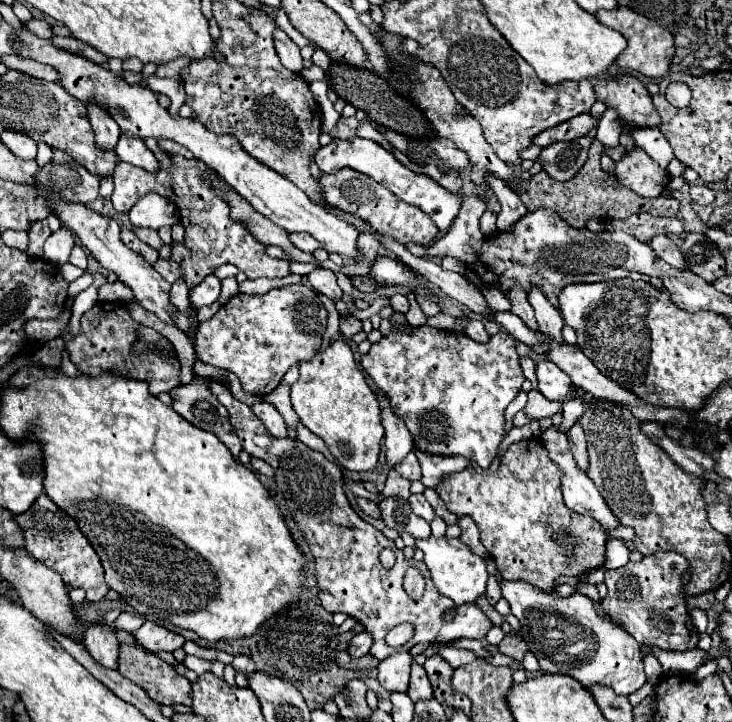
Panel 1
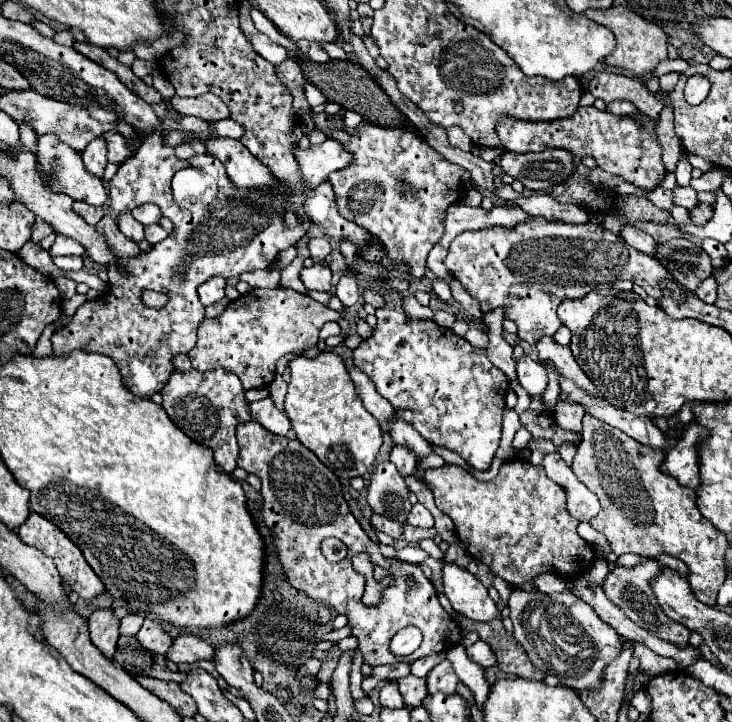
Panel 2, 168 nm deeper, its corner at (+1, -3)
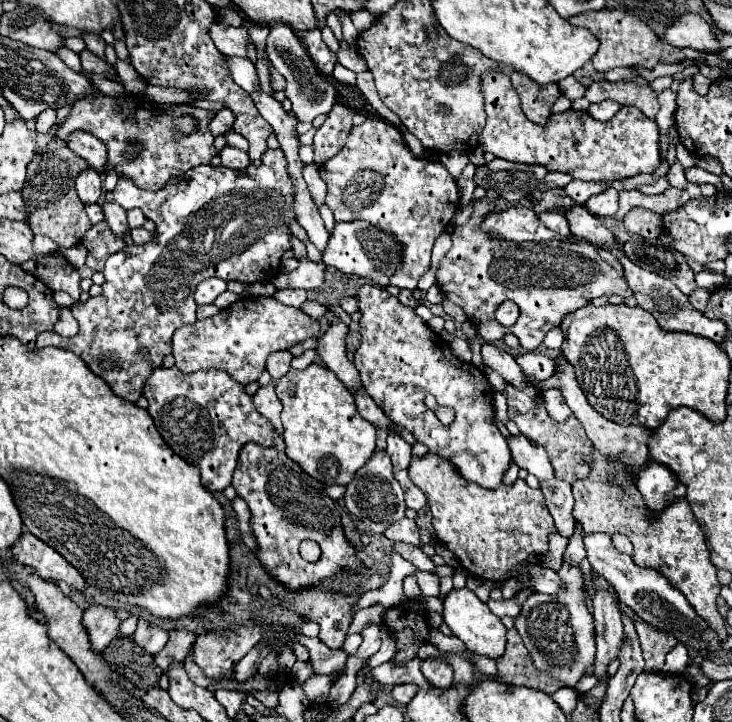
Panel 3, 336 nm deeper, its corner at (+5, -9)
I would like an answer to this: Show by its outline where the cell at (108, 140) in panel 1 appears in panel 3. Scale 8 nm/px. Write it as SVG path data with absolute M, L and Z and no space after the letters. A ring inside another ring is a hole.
M87 169L77 179L77 195L83 205L97 203L101 195L101 177L95 173L95 169Z

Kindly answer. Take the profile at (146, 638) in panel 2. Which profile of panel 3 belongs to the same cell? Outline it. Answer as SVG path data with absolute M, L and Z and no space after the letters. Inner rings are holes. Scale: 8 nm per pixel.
M139 617L137 629L133 633L133 639L137 645L141 645L143 649L147 649L149 653L159 653L163 649L163 645L167 643L169 635L167 631L163 631L159 625L153 625L149 621L145 621L143 617Z

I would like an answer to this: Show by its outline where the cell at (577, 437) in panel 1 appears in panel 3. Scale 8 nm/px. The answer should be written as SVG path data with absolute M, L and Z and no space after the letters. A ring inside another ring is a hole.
M547 389L547 391L543 391L543 401L545 401L545 407L547 407L549 415L555 421L565 421L571 415L571 409L563 401L563 395L559 393L559 389Z

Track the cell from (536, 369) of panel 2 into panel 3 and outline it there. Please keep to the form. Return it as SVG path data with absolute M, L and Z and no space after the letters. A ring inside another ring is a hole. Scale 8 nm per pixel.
M483 343L481 357L483 357L483 363L485 363L489 369L497 371L501 377L507 379L507 383L515 385L517 389L523 389L523 387L529 385L529 383L525 383L523 371L521 371L519 365L515 363L515 357L509 355L507 351L495 347L493 343Z

